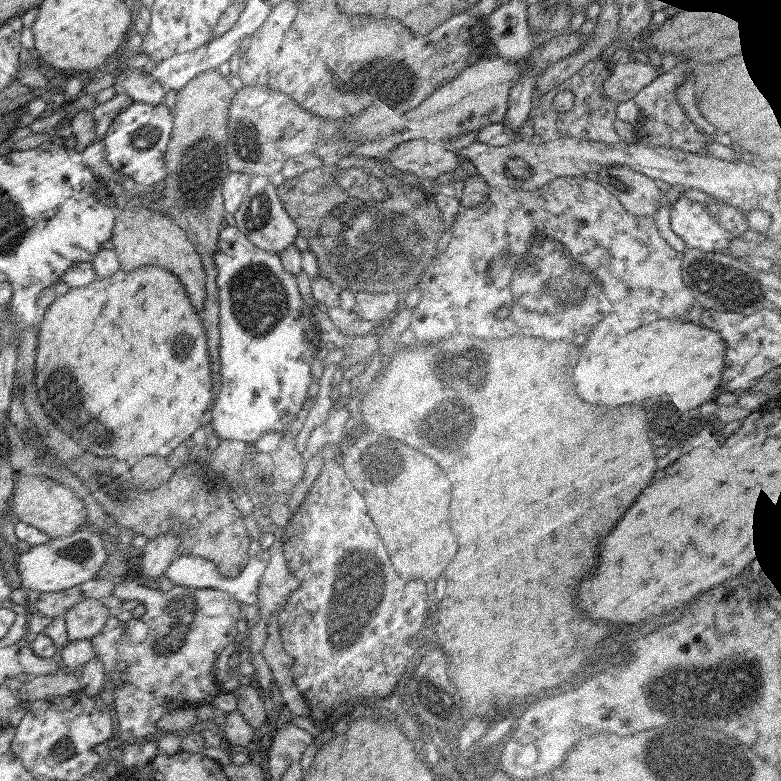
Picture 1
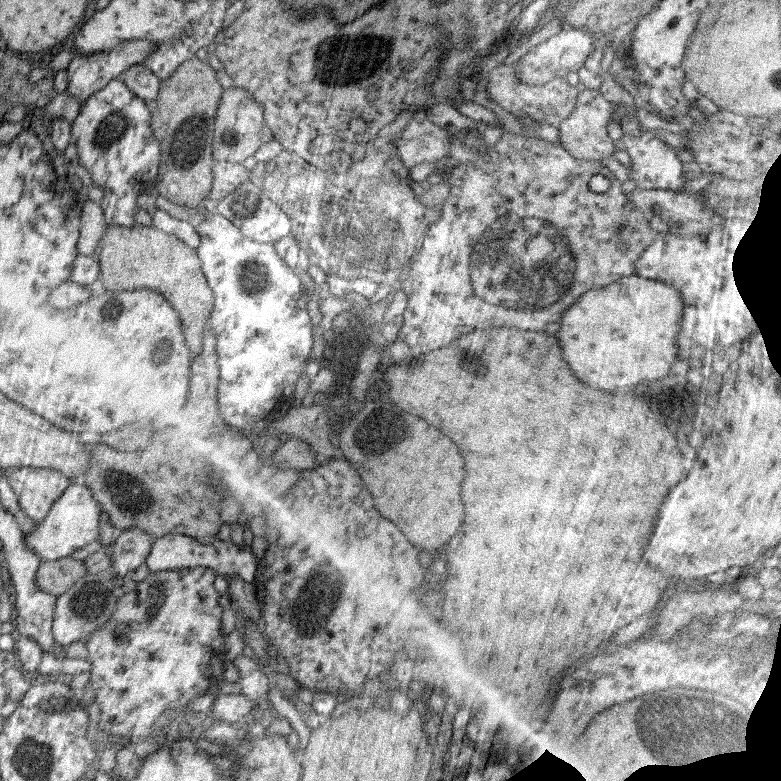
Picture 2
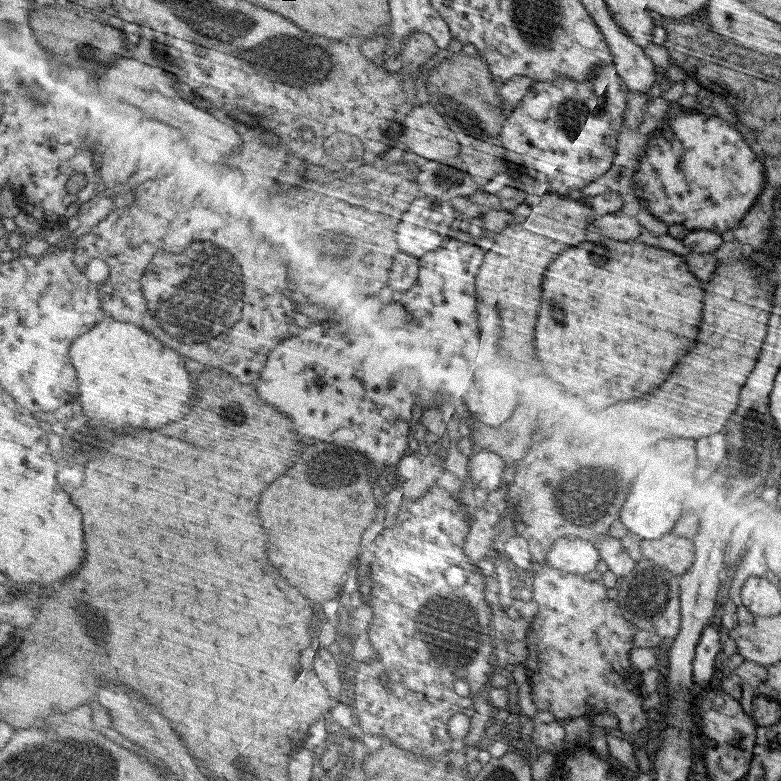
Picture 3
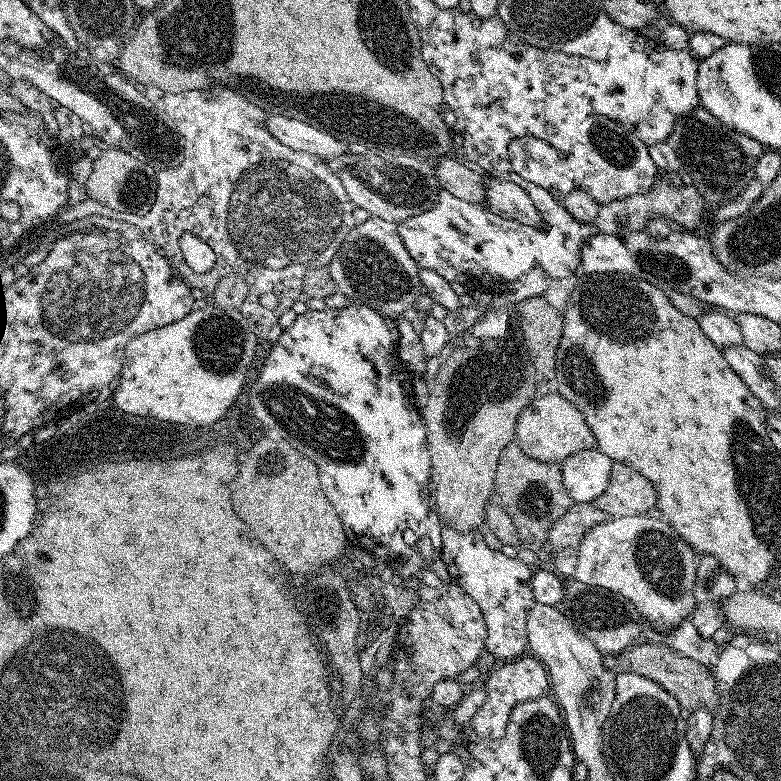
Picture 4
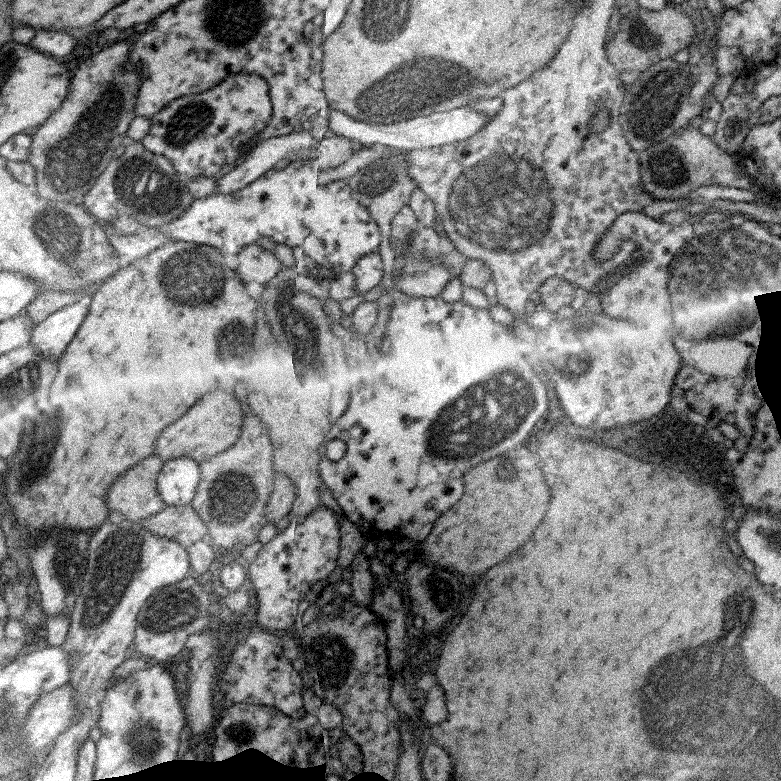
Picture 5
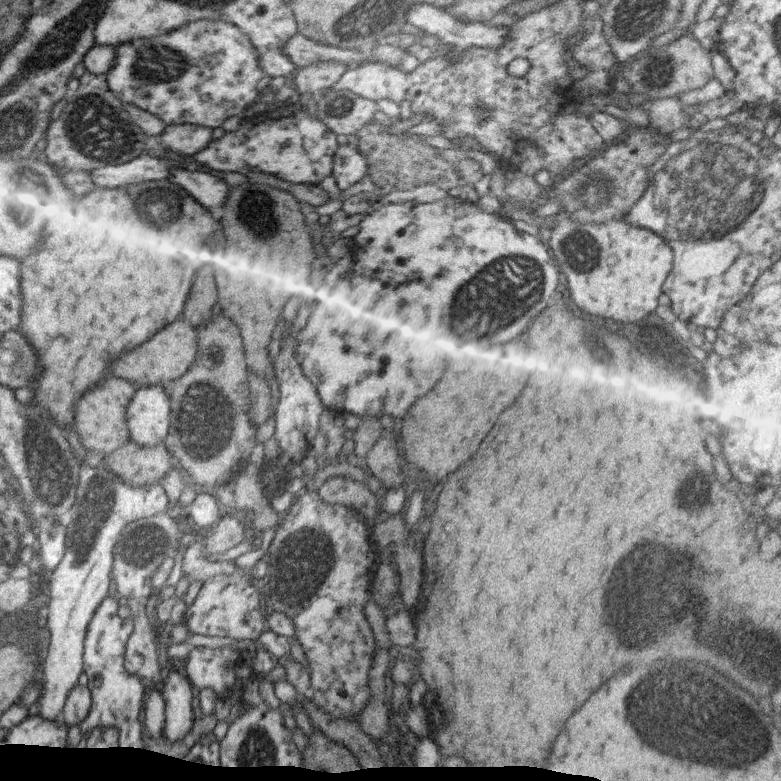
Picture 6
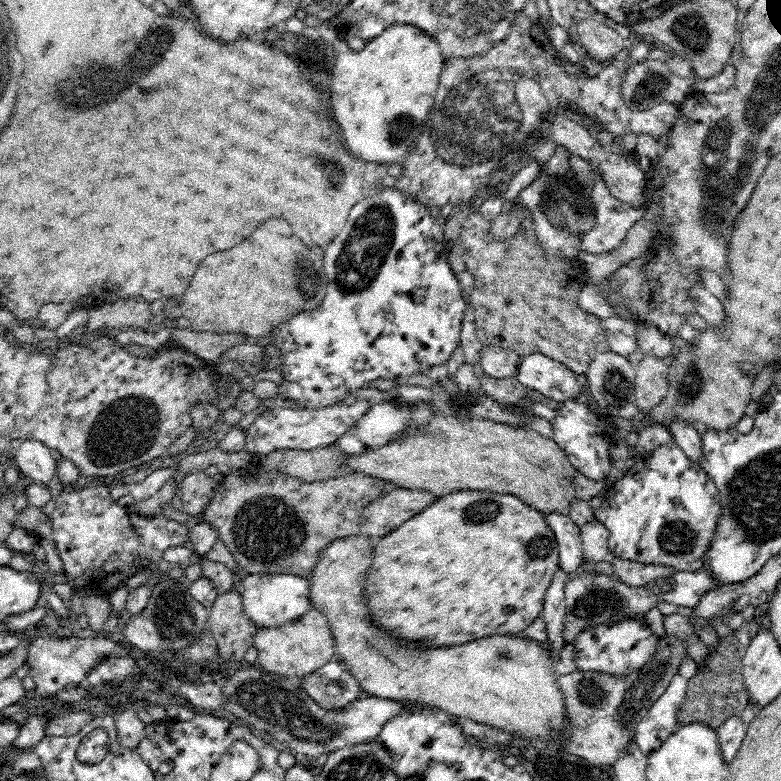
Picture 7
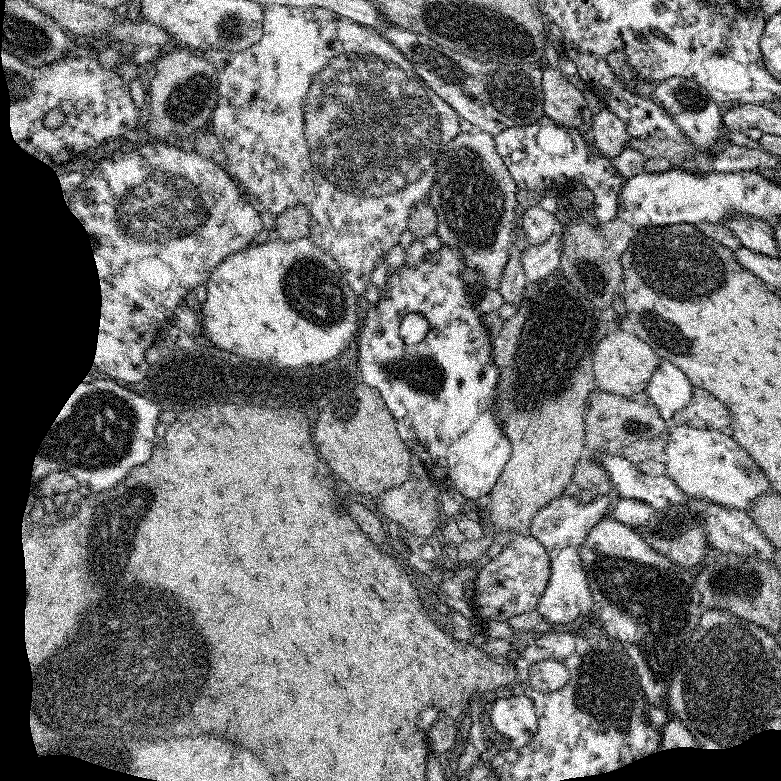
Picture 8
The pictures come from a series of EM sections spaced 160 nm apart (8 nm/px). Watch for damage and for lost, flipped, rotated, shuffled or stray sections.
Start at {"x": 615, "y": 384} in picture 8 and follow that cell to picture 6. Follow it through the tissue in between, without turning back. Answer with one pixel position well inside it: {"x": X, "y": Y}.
{"x": 165, "y": 356}

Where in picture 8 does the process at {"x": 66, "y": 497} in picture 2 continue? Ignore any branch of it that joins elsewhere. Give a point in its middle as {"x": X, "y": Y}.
{"x": 671, "y": 387}

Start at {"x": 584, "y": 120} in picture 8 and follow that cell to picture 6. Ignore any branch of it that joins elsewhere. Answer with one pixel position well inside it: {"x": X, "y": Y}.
{"x": 314, "y": 79}

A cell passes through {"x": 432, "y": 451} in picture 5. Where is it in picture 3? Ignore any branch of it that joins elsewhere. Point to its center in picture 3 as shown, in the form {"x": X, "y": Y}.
{"x": 351, "y": 383}

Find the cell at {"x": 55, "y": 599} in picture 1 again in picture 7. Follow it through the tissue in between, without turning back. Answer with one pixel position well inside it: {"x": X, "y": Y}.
{"x": 231, "y": 631}

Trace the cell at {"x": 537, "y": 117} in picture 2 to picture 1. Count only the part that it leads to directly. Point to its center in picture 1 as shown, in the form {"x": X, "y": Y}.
{"x": 591, "y": 120}

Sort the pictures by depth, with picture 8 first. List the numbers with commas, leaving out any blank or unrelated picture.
8, 4, 5, 6, 7, 3, 2, 1

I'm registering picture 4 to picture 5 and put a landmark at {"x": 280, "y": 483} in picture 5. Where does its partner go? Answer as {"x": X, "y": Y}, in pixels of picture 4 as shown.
{"x": 485, "y": 491}

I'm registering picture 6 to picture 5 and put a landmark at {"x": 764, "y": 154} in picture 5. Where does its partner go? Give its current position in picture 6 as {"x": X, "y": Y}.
{"x": 765, "y": 63}

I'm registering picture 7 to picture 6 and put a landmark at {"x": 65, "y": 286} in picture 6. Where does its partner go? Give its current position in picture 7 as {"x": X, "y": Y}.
{"x": 425, "y": 632}

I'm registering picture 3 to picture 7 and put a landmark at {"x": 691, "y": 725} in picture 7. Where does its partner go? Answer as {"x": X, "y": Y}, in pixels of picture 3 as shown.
{"x": 777, "y": 101}

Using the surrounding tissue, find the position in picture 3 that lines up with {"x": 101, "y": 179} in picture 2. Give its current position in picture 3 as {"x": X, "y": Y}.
{"x": 601, "y": 133}

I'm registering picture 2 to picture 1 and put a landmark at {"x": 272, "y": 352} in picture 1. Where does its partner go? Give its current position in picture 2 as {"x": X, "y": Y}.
{"x": 267, "y": 333}

